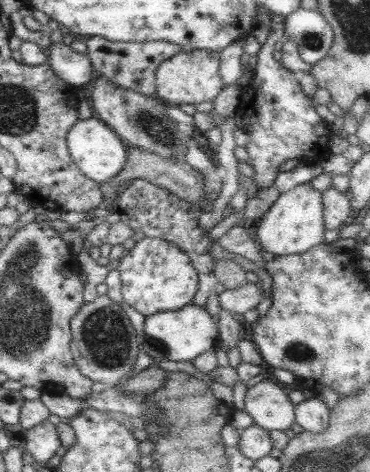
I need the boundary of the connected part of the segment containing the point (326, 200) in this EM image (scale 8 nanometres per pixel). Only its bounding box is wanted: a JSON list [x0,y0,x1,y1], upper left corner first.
[320,186,351,231]

